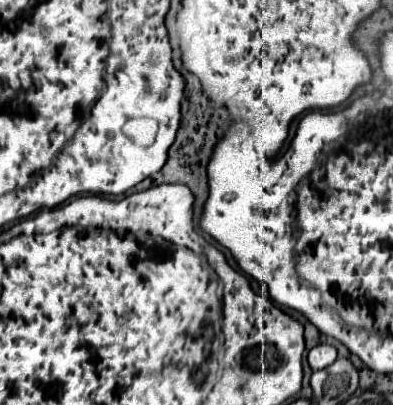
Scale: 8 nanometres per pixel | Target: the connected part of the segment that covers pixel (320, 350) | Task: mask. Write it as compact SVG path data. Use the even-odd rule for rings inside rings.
M316 345L308 353L308 363L310 363L312 371L318 371L318 369L332 365L336 361L336 355L338 355L338 351L332 345Z

